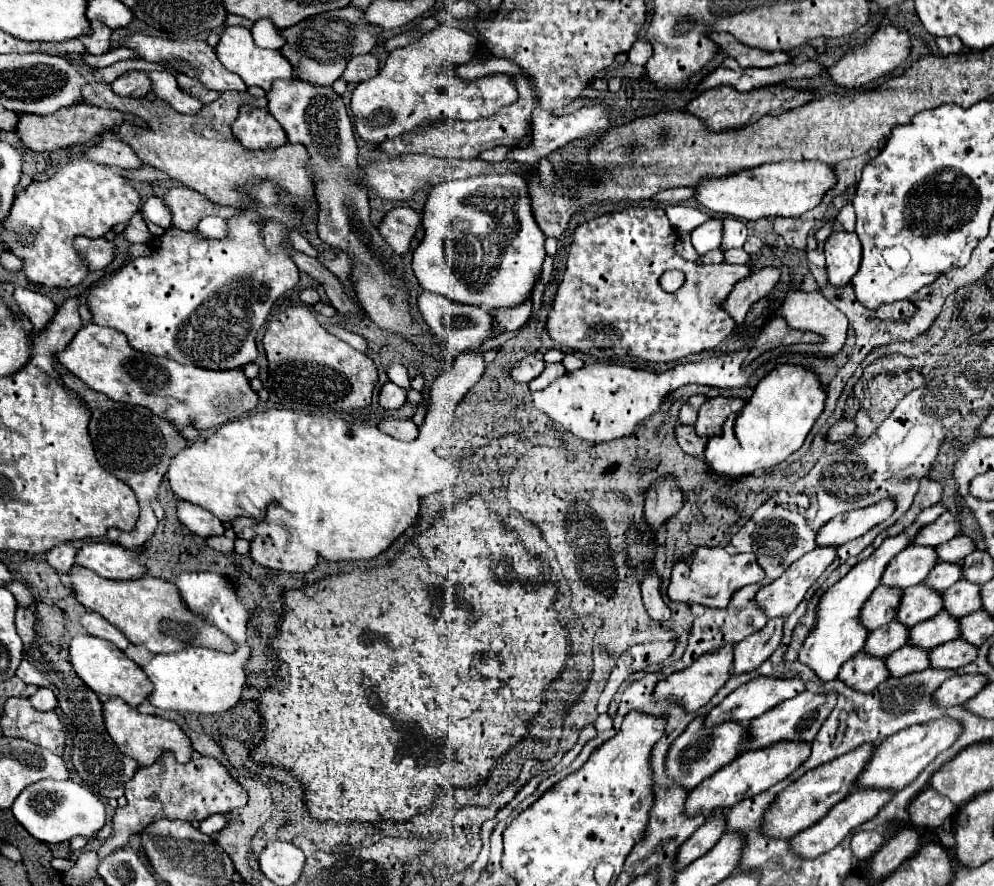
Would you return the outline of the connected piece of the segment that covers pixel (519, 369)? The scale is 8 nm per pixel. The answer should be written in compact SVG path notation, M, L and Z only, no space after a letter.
M528 356L528 358L524 358L524 360L520 360L518 364L512 366L512 376L514 376L514 380L518 380L522 384L528 384L542 370L544 370L544 360L534 358L534 356Z

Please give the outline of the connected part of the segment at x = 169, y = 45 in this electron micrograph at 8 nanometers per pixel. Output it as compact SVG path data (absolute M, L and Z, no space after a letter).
M134 32L134 34L126 36L124 40L120 40L118 46L134 50L140 58L144 58L148 62L154 62L154 64L160 64L164 68L178 70L178 72L182 72L182 74L186 74L190 78L196 78L208 90L244 92L248 88L238 74L232 74L232 72L228 72L226 68L220 66L218 58L214 54L214 48L204 40L170 40L170 38L154 38L154 36L142 34L142 32Z

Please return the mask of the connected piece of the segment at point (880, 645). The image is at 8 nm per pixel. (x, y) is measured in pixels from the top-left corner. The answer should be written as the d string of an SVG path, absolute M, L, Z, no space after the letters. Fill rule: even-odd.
M892 620L884 628L878 628L868 634L866 646L862 652L876 656L876 658L886 658L906 644L906 630L908 628L902 628L902 624Z

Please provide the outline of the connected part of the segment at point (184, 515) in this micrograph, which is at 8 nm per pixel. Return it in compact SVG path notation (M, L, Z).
M180 502L178 504L178 518L190 532L198 534L200 538L210 538L210 536L222 536L224 534L222 522L214 514L210 514L208 510L204 510L196 504Z

